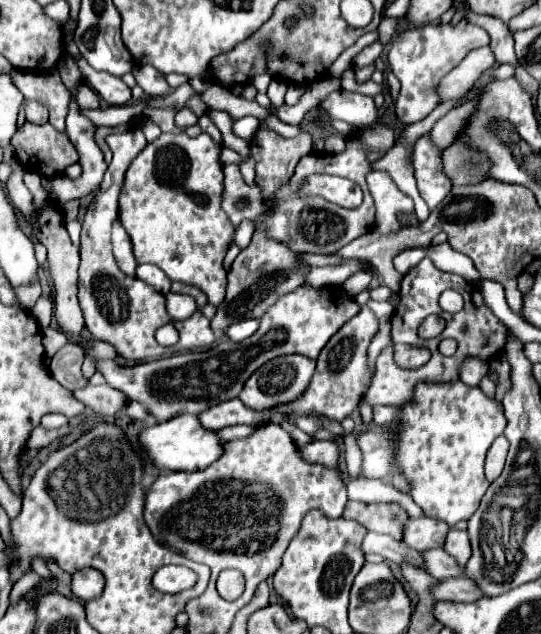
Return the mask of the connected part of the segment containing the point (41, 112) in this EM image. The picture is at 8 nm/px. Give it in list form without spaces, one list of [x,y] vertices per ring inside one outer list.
[[[31,102],[31,105],[26,104],[25,108],[31,112],[25,112],[26,120],[35,122],[35,124],[45,124],[49,118],[49,112],[43,104],[39,102]]]

